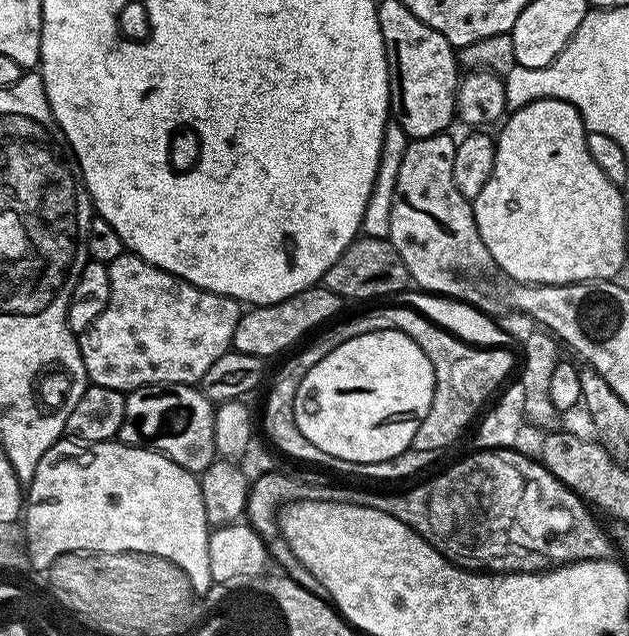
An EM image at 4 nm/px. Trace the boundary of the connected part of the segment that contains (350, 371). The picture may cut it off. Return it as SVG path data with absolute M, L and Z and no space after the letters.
M363 333L331 349L331 353L327 353L327 357L323 357L319 365L299 381L293 402L295 425L299 425L299 433L303 433L307 441L332 457L343 461L385 462L414 446L419 425L423 417L427 417L427 409L431 409L434 389L435 373L431 361L427 361L427 353L423 353L407 333Z

